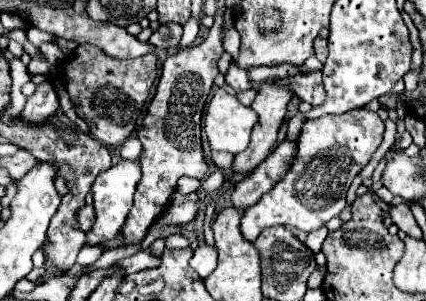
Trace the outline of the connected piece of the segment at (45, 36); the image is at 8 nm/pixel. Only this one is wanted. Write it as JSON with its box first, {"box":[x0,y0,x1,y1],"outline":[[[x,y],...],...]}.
{"box":[27,26,56,47],"outline":[[[31,26],[27,30],[27,38],[36,47],[39,47],[39,45],[41,43],[44,43],[44,42],[51,42],[51,43],[56,42],[56,36],[55,35],[53,35],[52,33],[37,29],[36,27],[33,27],[33,26]]]}

